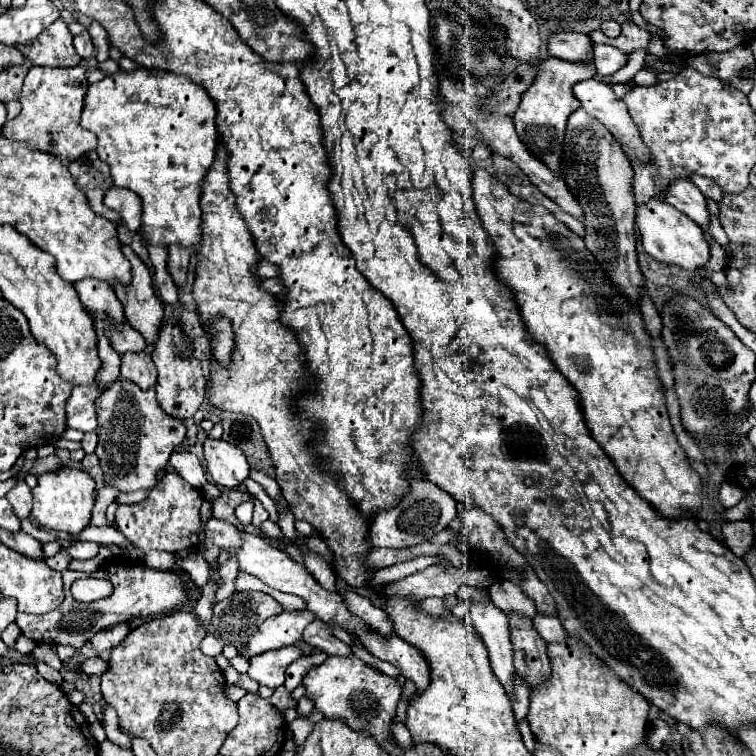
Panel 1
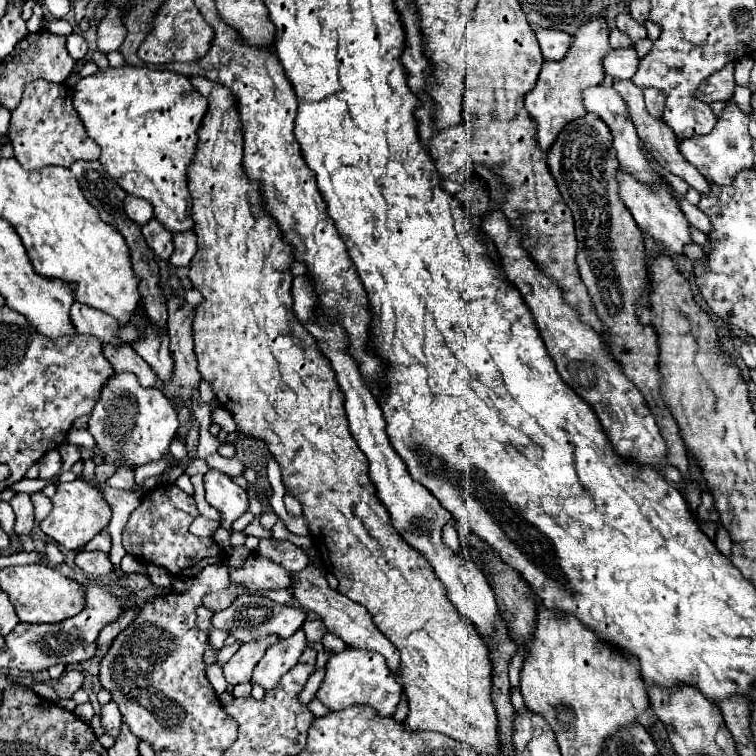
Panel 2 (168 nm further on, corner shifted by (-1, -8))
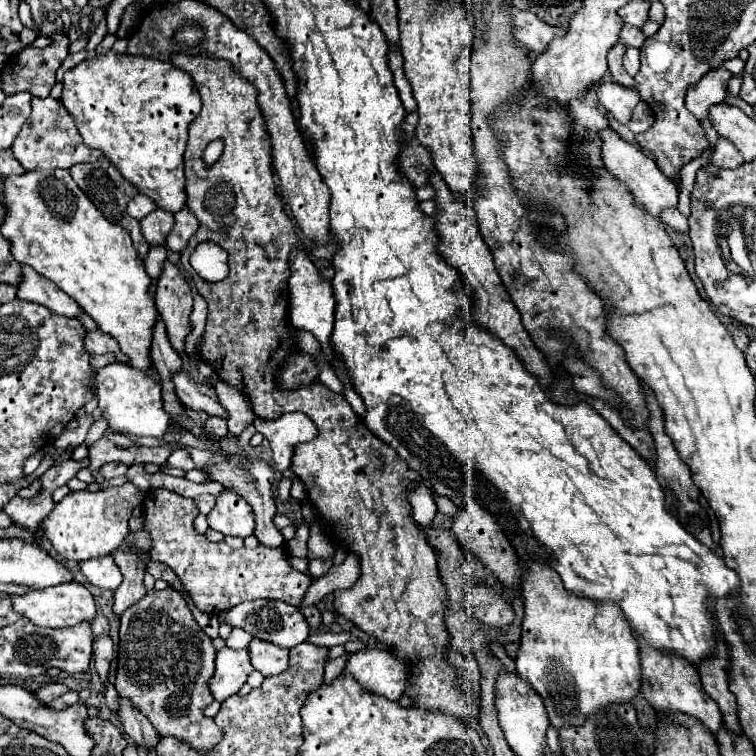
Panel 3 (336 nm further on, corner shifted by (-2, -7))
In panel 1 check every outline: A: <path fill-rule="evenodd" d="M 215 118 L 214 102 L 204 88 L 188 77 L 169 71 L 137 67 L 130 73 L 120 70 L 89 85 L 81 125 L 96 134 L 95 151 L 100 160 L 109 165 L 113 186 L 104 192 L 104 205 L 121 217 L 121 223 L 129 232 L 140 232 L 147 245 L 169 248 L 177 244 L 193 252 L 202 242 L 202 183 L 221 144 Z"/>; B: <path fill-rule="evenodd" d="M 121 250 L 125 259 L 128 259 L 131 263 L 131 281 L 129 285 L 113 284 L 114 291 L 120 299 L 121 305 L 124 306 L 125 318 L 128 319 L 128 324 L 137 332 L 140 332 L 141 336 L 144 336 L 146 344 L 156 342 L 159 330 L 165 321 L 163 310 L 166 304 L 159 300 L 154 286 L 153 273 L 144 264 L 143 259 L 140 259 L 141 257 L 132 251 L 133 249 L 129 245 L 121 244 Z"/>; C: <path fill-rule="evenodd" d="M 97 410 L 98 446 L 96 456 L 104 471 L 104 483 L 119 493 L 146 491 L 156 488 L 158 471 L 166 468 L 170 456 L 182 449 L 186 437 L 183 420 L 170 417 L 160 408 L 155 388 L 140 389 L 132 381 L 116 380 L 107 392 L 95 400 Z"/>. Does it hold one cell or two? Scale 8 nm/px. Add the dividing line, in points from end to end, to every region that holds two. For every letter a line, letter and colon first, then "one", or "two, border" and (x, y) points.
A: two, border (113, 186), (127, 187), (139, 198), (140, 225), (137, 230)
B: one
C: one

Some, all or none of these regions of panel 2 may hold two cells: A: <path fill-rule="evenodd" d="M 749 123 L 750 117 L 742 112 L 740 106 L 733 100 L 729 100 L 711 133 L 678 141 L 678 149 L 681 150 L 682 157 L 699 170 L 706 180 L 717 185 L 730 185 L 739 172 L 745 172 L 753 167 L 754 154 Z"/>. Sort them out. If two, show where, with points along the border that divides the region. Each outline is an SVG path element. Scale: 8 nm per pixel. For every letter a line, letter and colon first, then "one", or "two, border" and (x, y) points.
A: one

